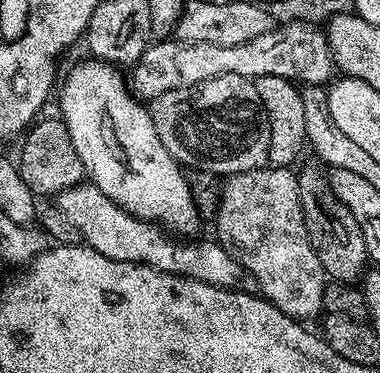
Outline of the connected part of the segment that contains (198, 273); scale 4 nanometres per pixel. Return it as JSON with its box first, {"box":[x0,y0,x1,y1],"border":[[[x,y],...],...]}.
{"box":[54,180,246,288],"border":[[[91,180],[66,188],[62,193],[55,195],[54,201],[62,212],[66,212],[67,218],[78,227],[83,245],[102,252],[102,256],[110,256],[110,260],[142,262],[145,266],[152,266],[155,270],[167,274],[181,274],[183,278],[193,278],[211,286],[225,288],[239,287],[240,281],[246,278],[244,267],[237,264],[220,247],[219,242],[177,240],[165,227],[155,222],[148,222],[144,218],[136,218],[133,214],[127,214]]]}

